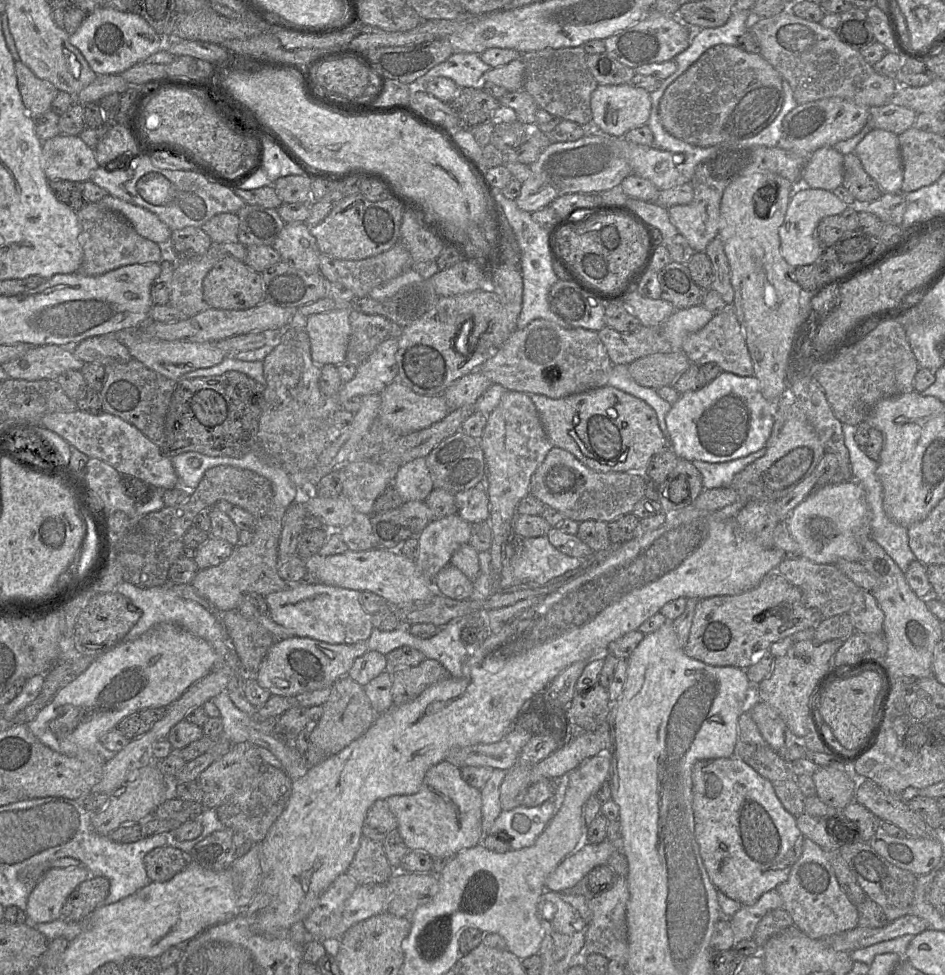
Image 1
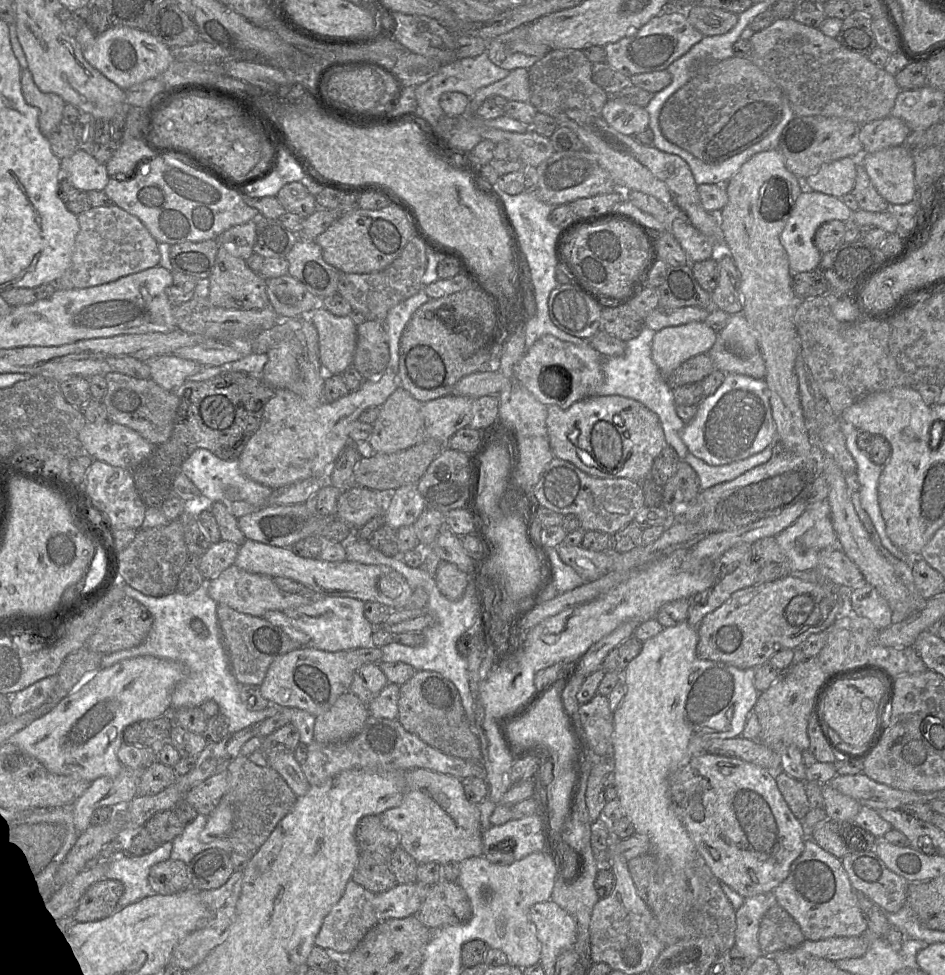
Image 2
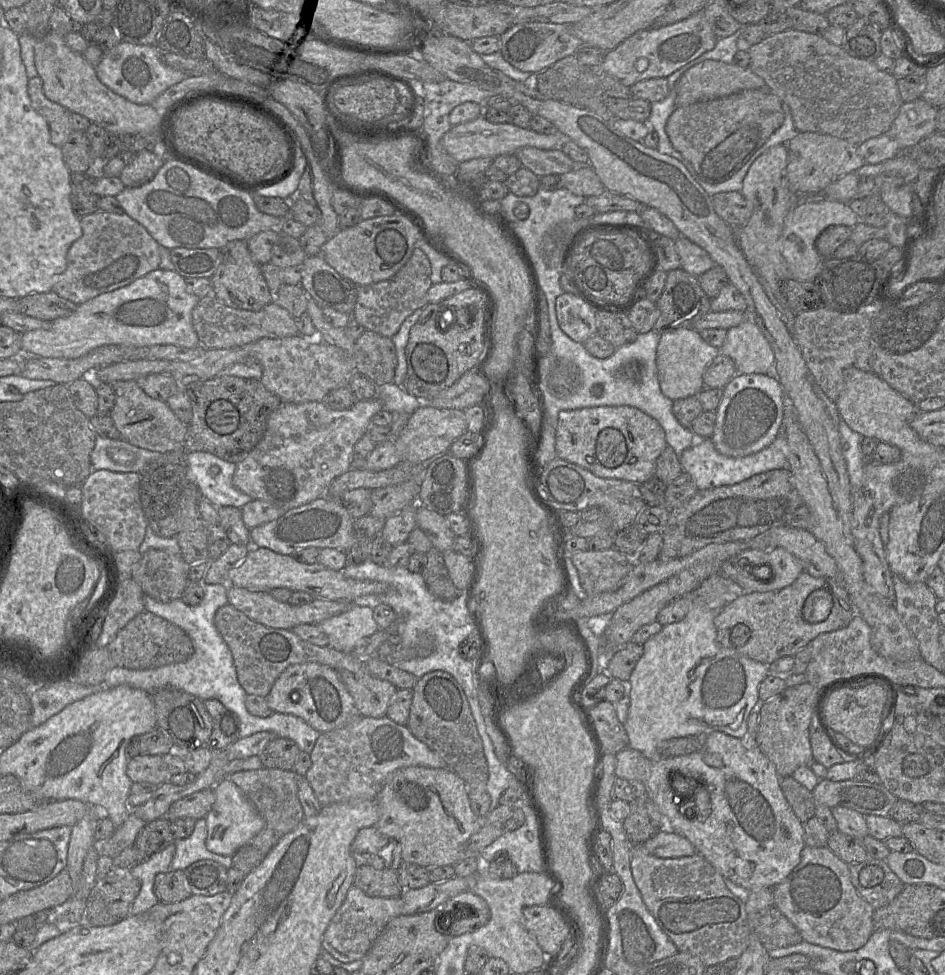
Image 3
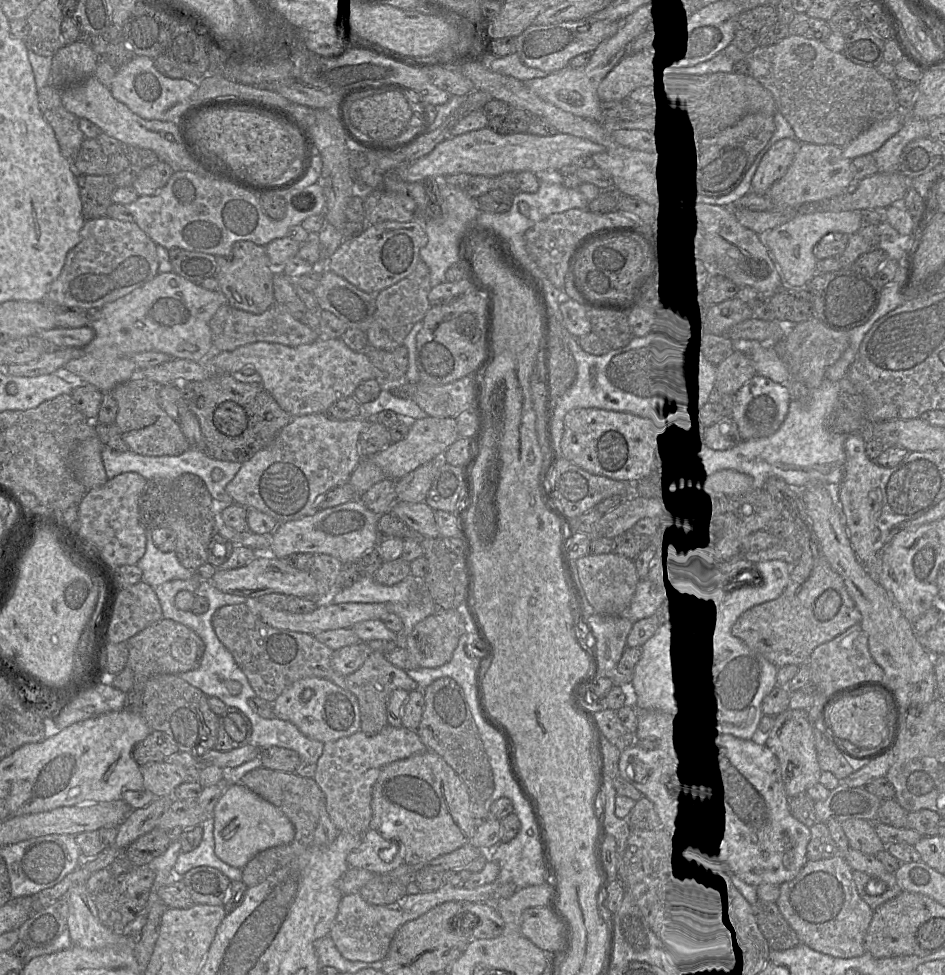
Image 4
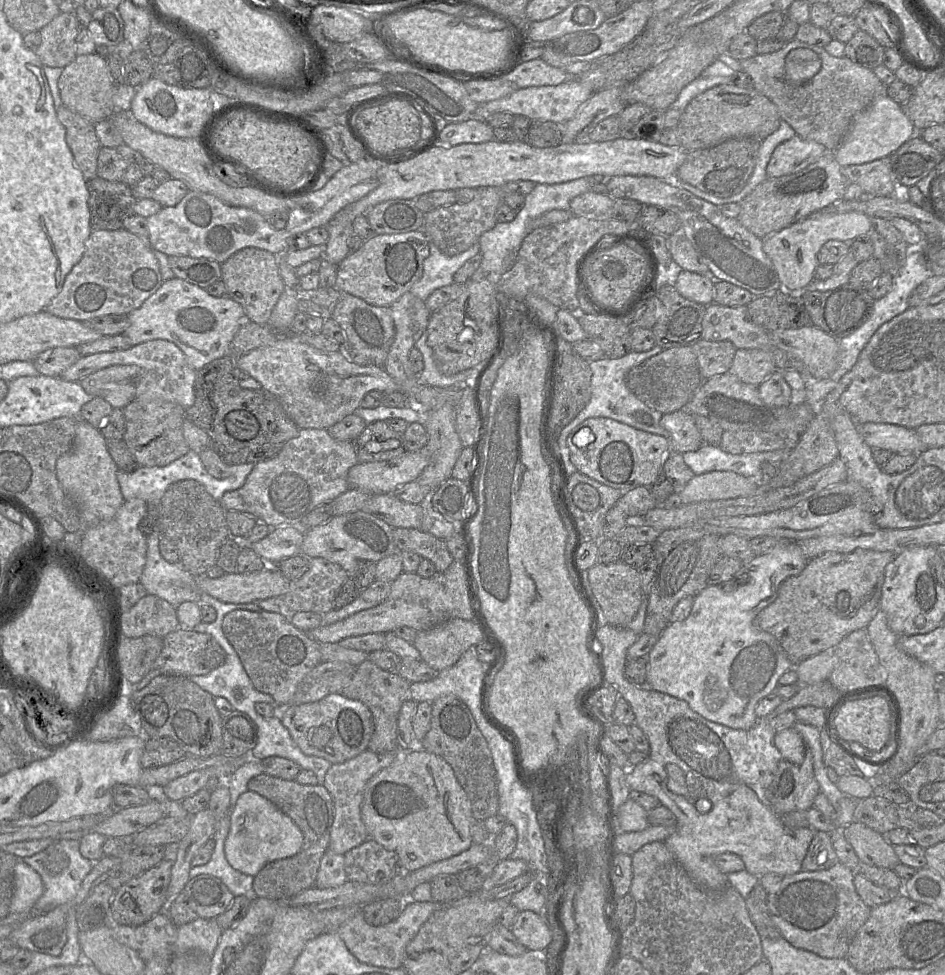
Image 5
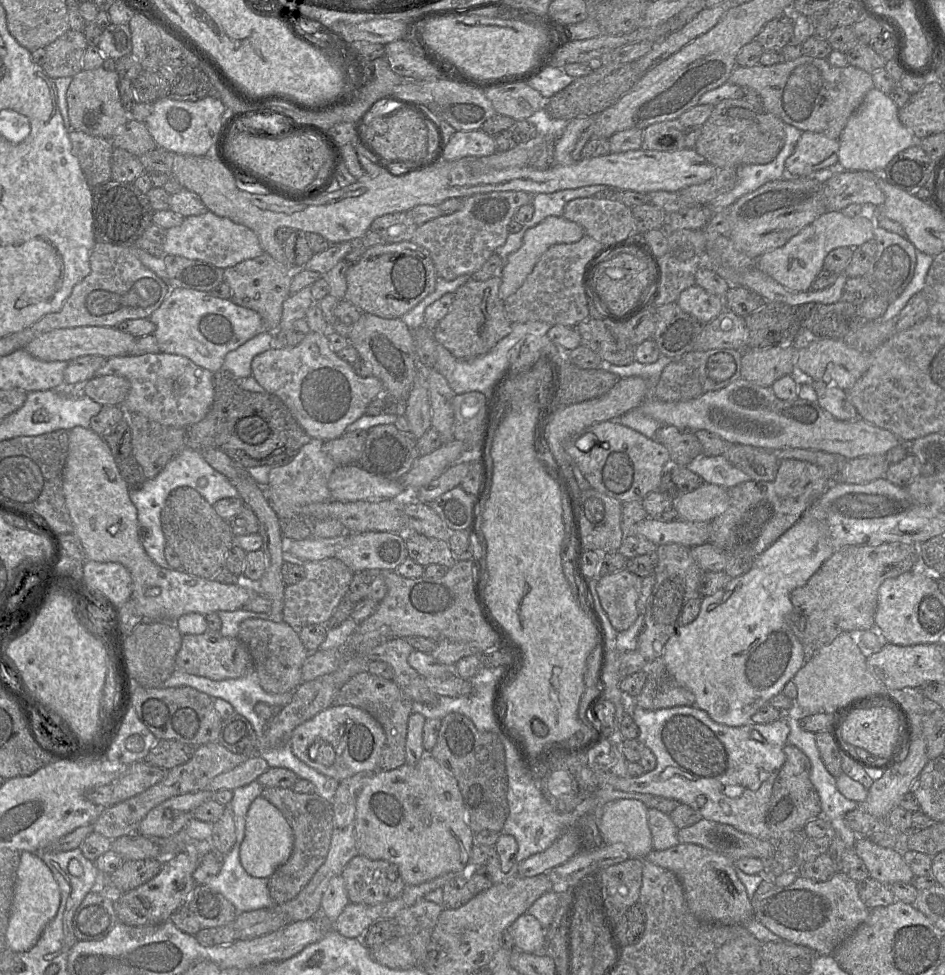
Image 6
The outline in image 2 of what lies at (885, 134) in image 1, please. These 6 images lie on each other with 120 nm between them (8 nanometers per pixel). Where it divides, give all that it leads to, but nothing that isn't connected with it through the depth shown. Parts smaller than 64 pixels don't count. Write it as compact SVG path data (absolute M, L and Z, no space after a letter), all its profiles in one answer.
M904 145L864 153L859 162L889 204L905 204L917 198L913 153Z

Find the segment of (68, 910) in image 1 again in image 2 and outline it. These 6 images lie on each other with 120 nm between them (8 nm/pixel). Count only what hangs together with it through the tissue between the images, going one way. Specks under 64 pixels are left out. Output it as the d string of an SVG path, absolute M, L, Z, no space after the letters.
M103 878L90 885L76 904L76 919L99 920L118 907L124 886L119 880Z

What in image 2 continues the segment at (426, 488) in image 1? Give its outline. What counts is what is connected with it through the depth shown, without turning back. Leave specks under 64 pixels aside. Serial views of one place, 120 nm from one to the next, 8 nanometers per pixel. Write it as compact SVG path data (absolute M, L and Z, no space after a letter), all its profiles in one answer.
M417 485L402 486L388 494L384 524L395 530L402 526L411 526L424 509L424 499L418 492Z

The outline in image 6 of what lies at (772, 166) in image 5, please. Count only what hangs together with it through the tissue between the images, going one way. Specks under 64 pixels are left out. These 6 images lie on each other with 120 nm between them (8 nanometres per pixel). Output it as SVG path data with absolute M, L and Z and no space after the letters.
M802 132L793 153L786 159L786 175L809 176L825 168L838 168L839 139L817 132Z

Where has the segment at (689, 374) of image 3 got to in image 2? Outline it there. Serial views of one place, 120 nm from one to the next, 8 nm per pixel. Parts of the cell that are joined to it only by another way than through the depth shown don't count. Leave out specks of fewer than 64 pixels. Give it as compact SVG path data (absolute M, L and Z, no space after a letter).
M690 322L657 331L652 341L652 360L664 378L688 359L707 354L718 334L705 322Z

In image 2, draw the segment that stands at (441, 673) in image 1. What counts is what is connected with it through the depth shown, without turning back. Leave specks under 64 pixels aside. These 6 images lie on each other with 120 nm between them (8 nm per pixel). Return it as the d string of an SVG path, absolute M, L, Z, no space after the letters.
M416 671L411 679L400 685L397 720L408 732L444 754L463 759L475 765L483 765L479 739L470 728L459 692L453 682L442 674L435 671Z

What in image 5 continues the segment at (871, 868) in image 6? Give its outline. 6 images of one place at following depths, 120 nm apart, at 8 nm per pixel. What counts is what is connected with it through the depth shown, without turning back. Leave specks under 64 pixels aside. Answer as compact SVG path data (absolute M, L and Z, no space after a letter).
M853 821L842 828L842 833L861 862L892 870L900 862L894 846L886 839L885 835L867 825Z

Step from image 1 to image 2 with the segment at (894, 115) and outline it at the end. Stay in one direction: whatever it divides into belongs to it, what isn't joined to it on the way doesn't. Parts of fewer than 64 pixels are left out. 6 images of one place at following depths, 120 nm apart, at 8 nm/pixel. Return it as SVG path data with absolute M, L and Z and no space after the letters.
M891 115L862 125L860 140L864 153L873 153L904 143L911 129L899 118Z

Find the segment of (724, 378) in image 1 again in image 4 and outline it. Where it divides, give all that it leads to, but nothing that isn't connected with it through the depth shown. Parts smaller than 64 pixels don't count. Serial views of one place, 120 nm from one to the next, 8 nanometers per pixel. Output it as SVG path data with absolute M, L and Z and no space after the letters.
M755 375L732 395L731 416L742 441L767 437L783 423L792 400L788 384L777 383L767 377Z

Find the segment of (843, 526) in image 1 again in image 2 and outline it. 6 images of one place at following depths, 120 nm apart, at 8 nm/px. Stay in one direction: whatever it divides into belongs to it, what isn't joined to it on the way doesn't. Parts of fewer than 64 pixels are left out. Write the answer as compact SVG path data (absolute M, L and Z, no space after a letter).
M826 500L808 506L797 520L776 536L776 541L787 557L790 573L816 569L822 550L839 548L838 538L831 519L830 505Z

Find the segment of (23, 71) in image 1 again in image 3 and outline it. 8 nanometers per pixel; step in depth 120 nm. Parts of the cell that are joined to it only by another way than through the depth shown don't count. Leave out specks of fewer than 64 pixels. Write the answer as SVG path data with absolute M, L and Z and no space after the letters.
M38 76L28 80L27 90L33 108L48 123L51 142L61 148L74 131L70 123L72 112L45 96L42 80Z

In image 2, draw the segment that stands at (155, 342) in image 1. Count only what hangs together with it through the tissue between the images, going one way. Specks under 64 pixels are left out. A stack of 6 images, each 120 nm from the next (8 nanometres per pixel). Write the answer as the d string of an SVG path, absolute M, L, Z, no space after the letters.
M173 354L157 356L149 359L146 363L150 368L150 379L177 396L187 377L206 367Z

